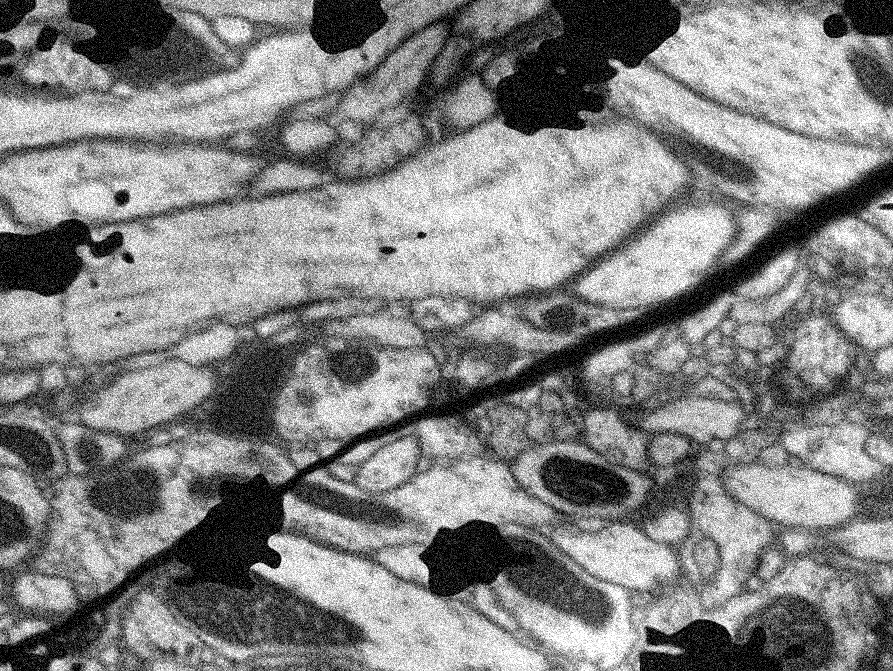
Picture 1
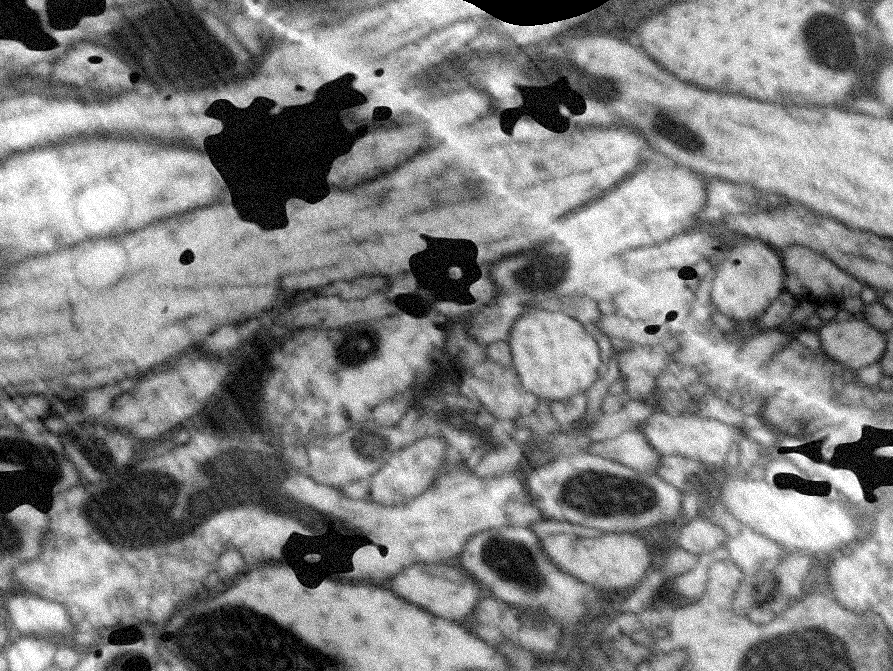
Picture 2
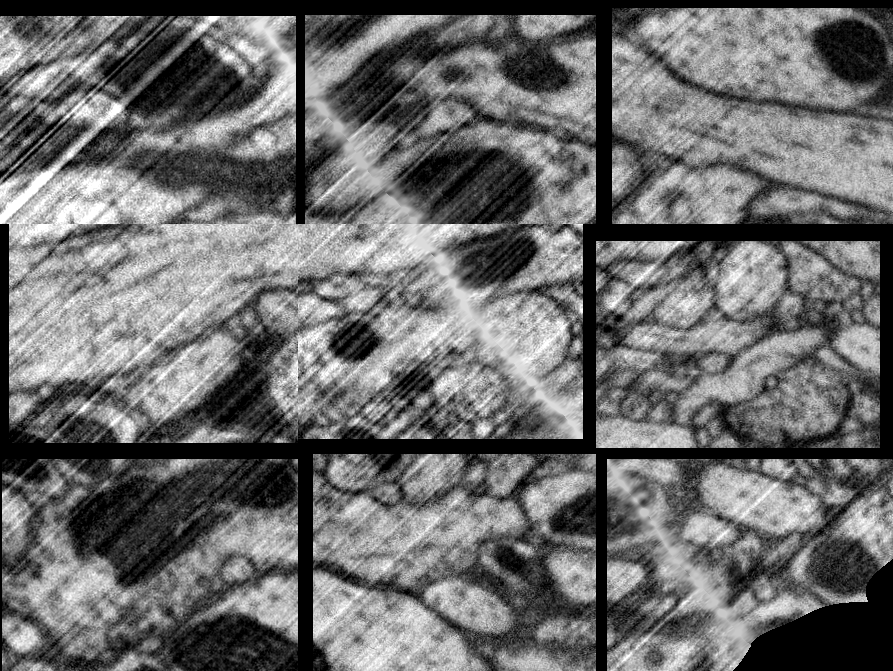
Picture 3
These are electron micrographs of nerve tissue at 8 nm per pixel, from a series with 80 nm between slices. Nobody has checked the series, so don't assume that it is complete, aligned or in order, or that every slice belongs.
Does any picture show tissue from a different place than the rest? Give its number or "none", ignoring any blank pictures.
none

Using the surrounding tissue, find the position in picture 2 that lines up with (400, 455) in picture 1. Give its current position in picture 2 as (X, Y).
(407, 467)

